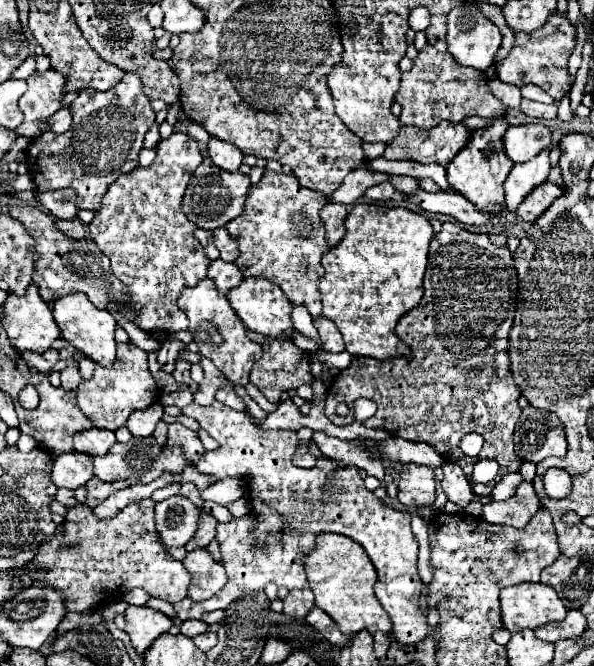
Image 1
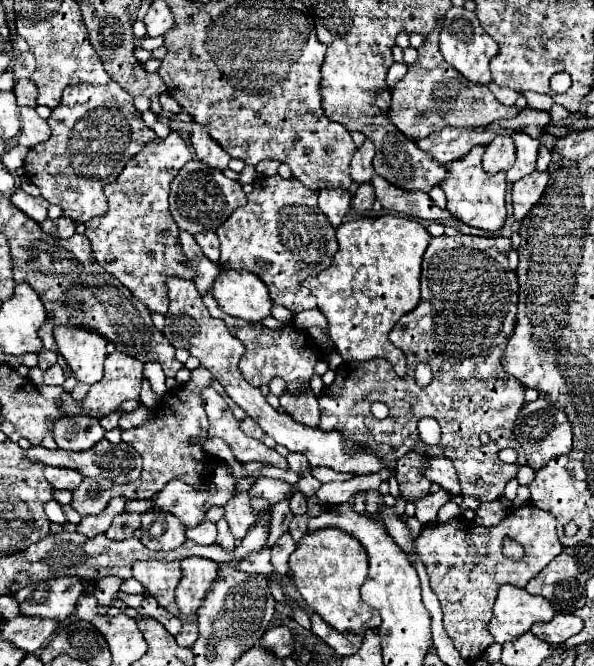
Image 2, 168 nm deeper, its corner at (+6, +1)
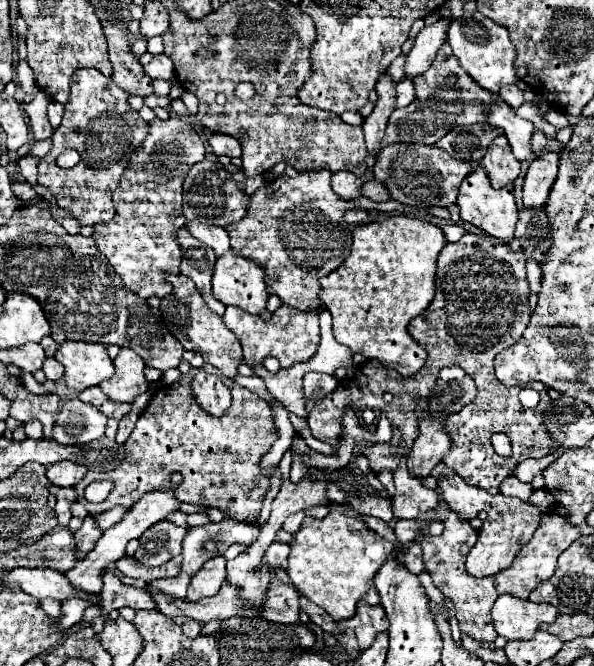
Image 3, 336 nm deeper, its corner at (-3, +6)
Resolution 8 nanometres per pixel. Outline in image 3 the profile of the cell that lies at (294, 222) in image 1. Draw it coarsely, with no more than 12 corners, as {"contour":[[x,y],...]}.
{"contour":[[331,174],[261,186],[231,250],[269,294],[317,310],[319,278],[351,254]]}

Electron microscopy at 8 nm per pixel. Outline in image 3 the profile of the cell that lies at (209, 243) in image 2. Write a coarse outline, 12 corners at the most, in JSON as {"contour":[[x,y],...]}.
{"contour":[[187,222],[189,232],[223,256],[231,244],[221,226]]}

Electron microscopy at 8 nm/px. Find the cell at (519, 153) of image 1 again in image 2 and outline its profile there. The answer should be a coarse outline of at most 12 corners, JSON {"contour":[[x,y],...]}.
{"contour":[[498,135],[482,155],[488,175],[508,171],[516,159],[512,137]]}

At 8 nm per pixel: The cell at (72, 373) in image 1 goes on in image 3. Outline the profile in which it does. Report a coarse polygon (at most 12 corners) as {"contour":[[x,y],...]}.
{"contour":[[55,358],[43,362],[43,372],[49,380],[63,378],[63,366]]}

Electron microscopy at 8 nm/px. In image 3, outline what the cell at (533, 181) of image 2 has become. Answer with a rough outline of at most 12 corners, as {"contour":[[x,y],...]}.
{"contour":[[559,154],[535,158],[523,184],[525,208],[541,208],[557,178]]}

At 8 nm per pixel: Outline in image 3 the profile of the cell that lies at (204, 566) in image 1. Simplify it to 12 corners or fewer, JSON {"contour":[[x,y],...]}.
{"contour":[[223,556],[191,578],[185,600],[215,596],[225,582]]}

